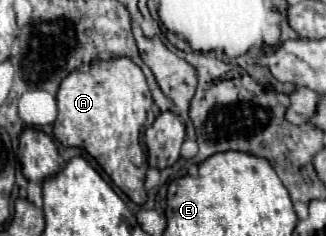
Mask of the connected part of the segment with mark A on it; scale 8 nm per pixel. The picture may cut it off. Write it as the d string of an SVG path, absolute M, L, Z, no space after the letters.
M126 56L98 60L88 72L70 72L58 90L54 138L64 146L80 146L96 158L112 182L136 204L146 202L144 176L148 162L140 146L140 128L154 122L152 96L142 70Z

